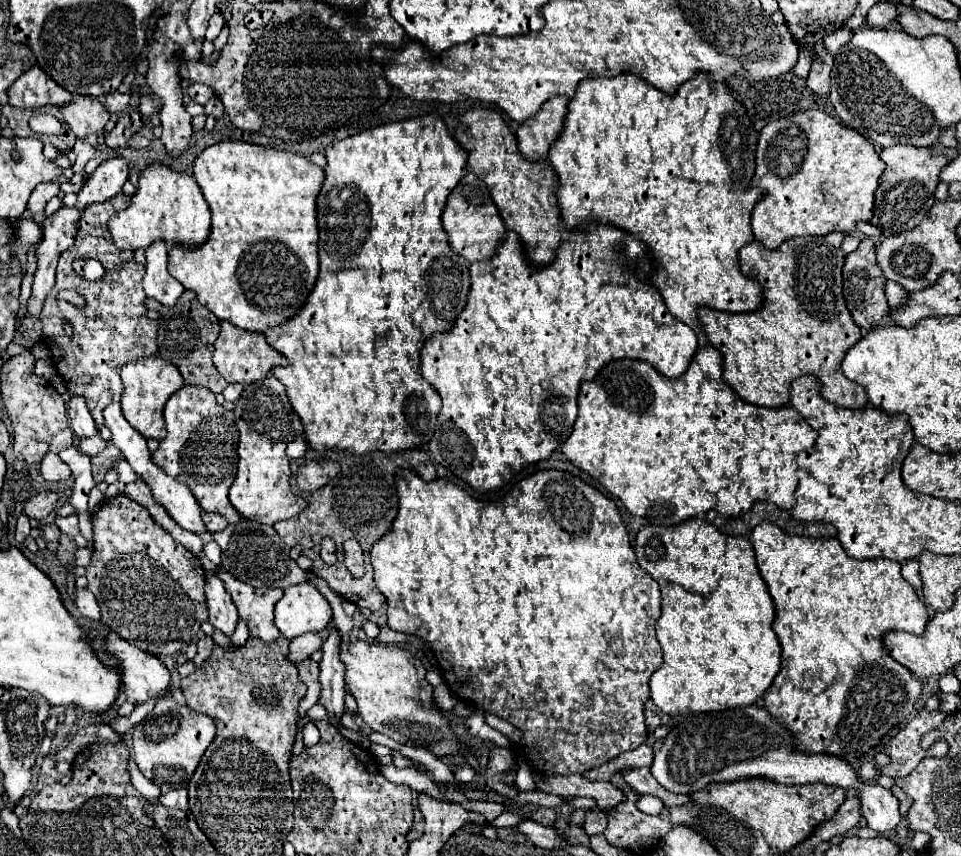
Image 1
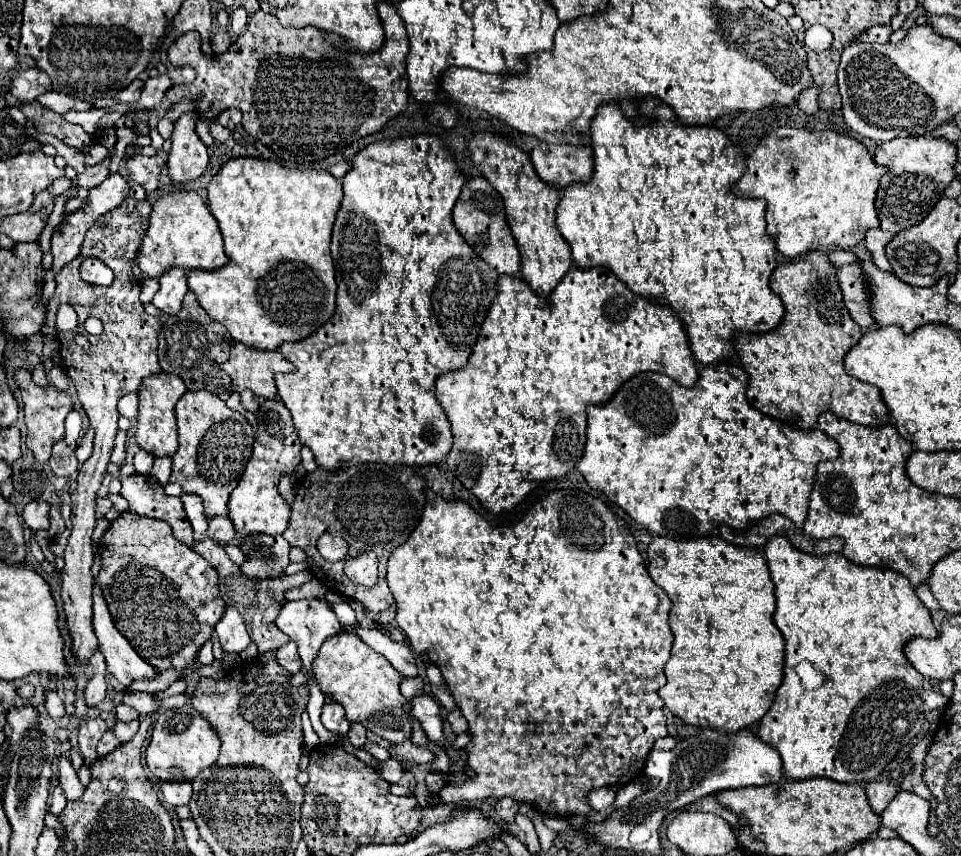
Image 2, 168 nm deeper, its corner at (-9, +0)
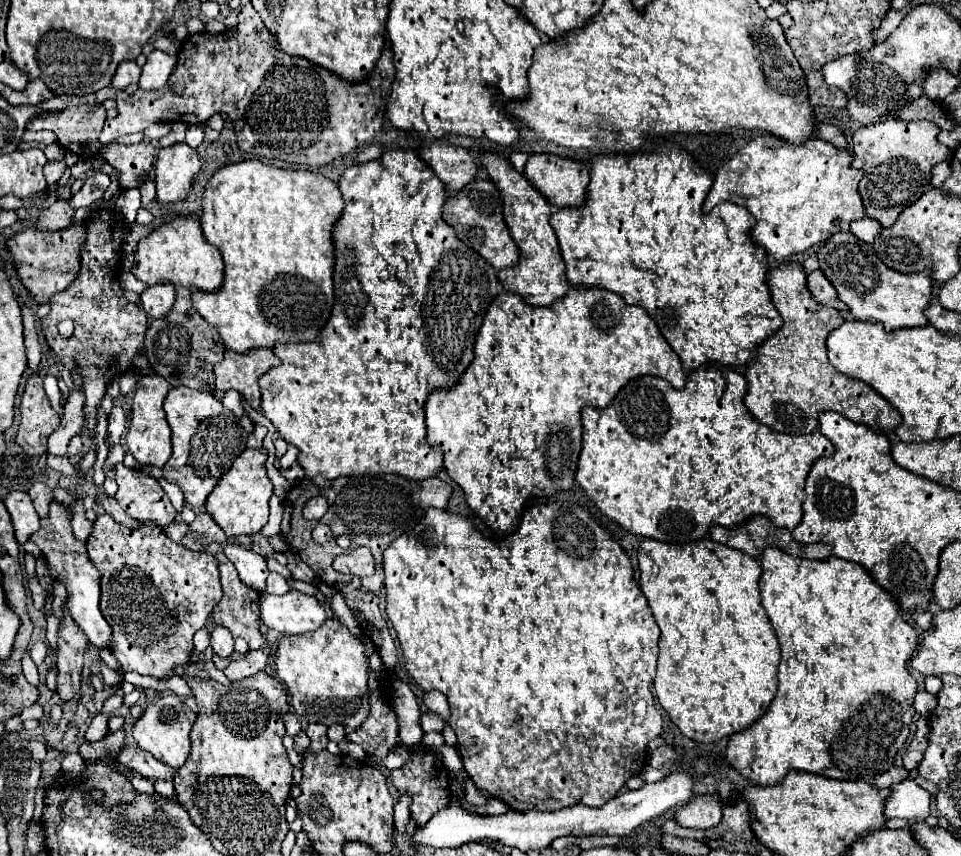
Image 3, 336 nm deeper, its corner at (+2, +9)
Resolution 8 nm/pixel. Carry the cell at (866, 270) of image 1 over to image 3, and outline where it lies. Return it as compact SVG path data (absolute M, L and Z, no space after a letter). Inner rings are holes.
M815 270L807 276L807 286L813 294L813 298L823 304L823 306L833 306L833 308L839 308L841 312L847 312L847 306L839 300L837 296L837 290L831 288L831 282L829 278L823 274L823 270Z

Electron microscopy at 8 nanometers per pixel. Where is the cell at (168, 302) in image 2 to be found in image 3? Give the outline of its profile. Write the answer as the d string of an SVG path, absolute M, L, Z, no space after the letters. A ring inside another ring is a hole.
M167 284L159 286L147 286L141 294L141 306L151 318L163 316L175 302L175 288Z

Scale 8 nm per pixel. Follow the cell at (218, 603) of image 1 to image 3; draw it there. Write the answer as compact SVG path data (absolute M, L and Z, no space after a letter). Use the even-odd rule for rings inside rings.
M215 626L211 632L211 648L219 656L229 656L233 652L233 636L225 626Z

